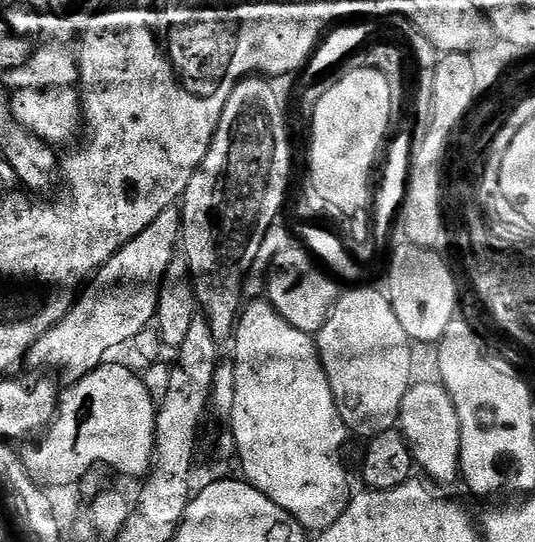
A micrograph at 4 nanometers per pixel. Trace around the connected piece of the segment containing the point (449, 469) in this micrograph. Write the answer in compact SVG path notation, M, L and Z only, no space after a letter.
M415 382L404 397L398 418L400 430L408 441L410 451L414 454L415 464L421 470L423 467L438 483L459 482L460 421L457 419L452 397L441 382Z

